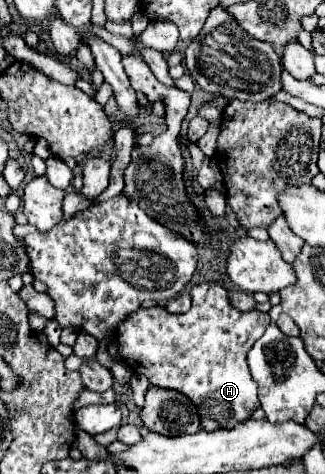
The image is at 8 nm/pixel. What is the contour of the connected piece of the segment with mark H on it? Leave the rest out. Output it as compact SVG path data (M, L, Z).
M203 282L193 286L191 296L195 304L185 314L167 314L163 306L141 308L135 314L131 314L127 322L123 322L117 328L119 356L129 364L133 372L147 376L147 380L153 386L183 392L199 408L203 430L233 428L233 424L247 420L251 412L259 408L257 398L259 386L251 378L251 370L247 366L247 352L269 326L269 314L259 310L239 312L237 308L231 306L227 290L217 282Z

